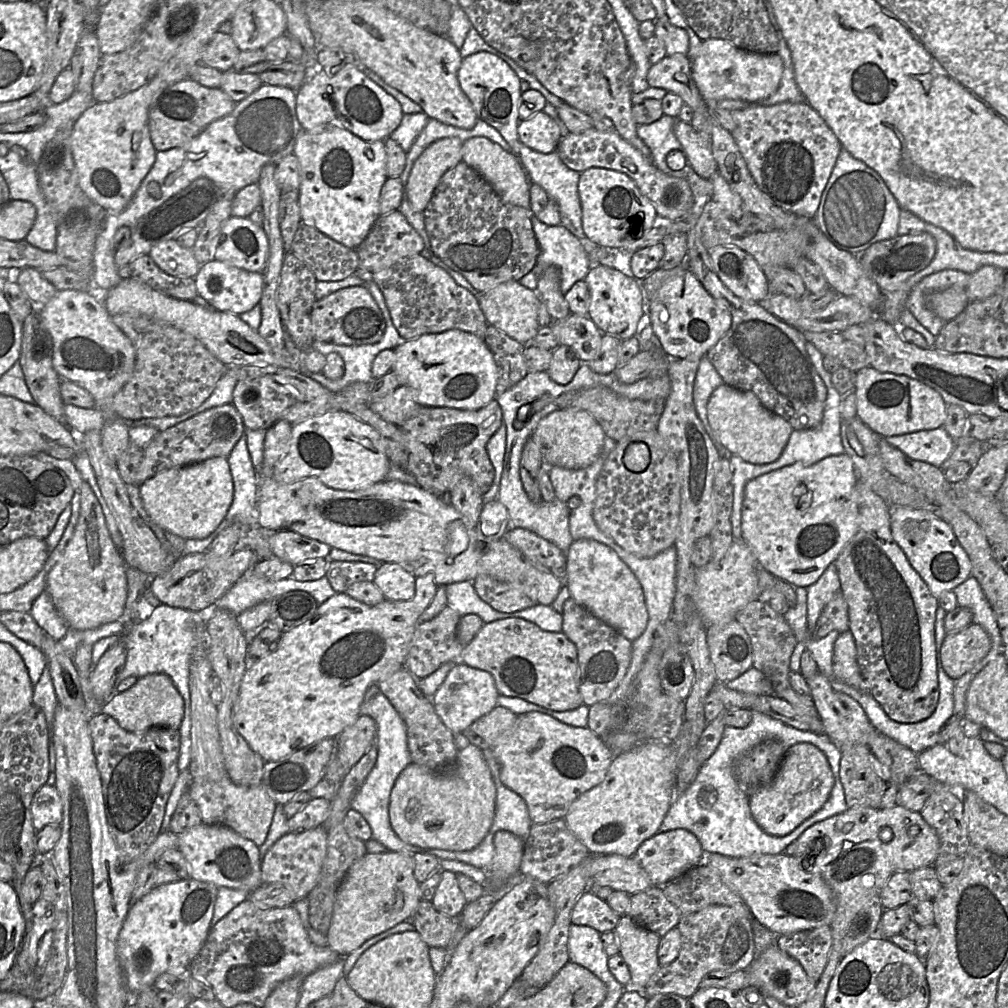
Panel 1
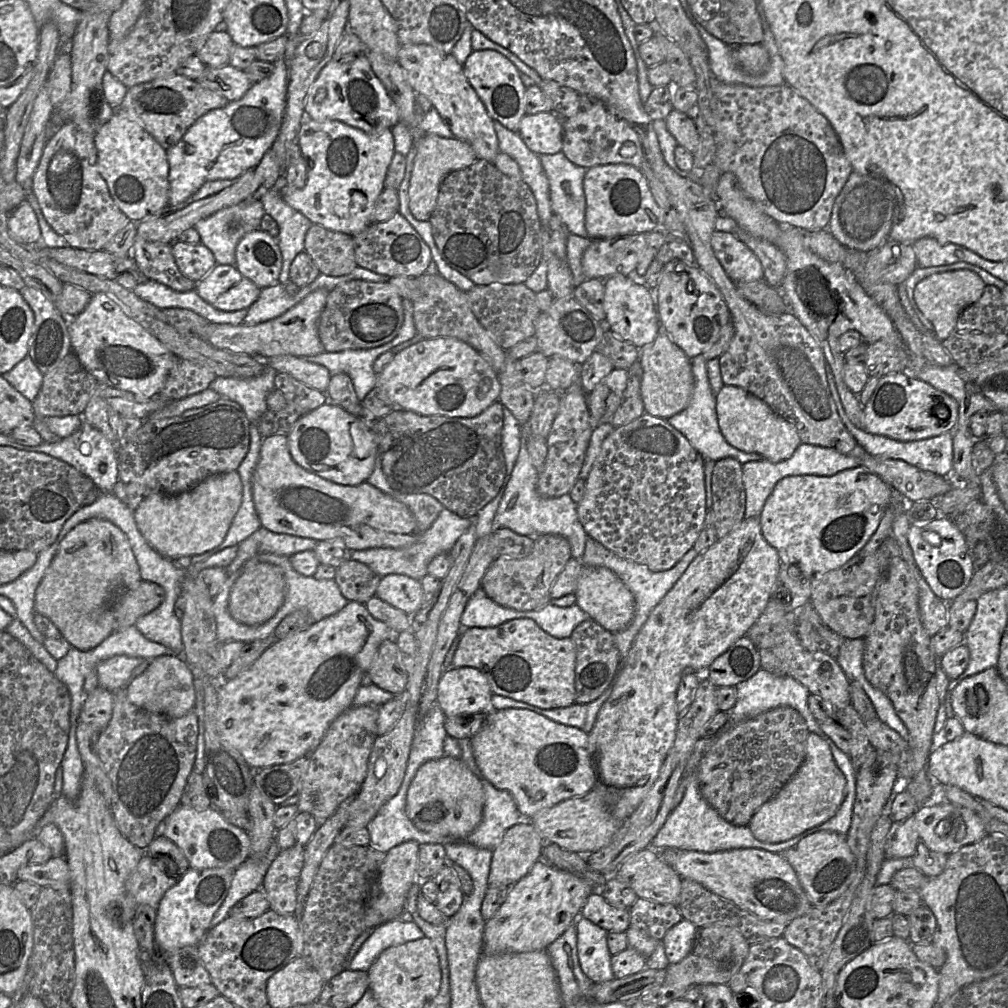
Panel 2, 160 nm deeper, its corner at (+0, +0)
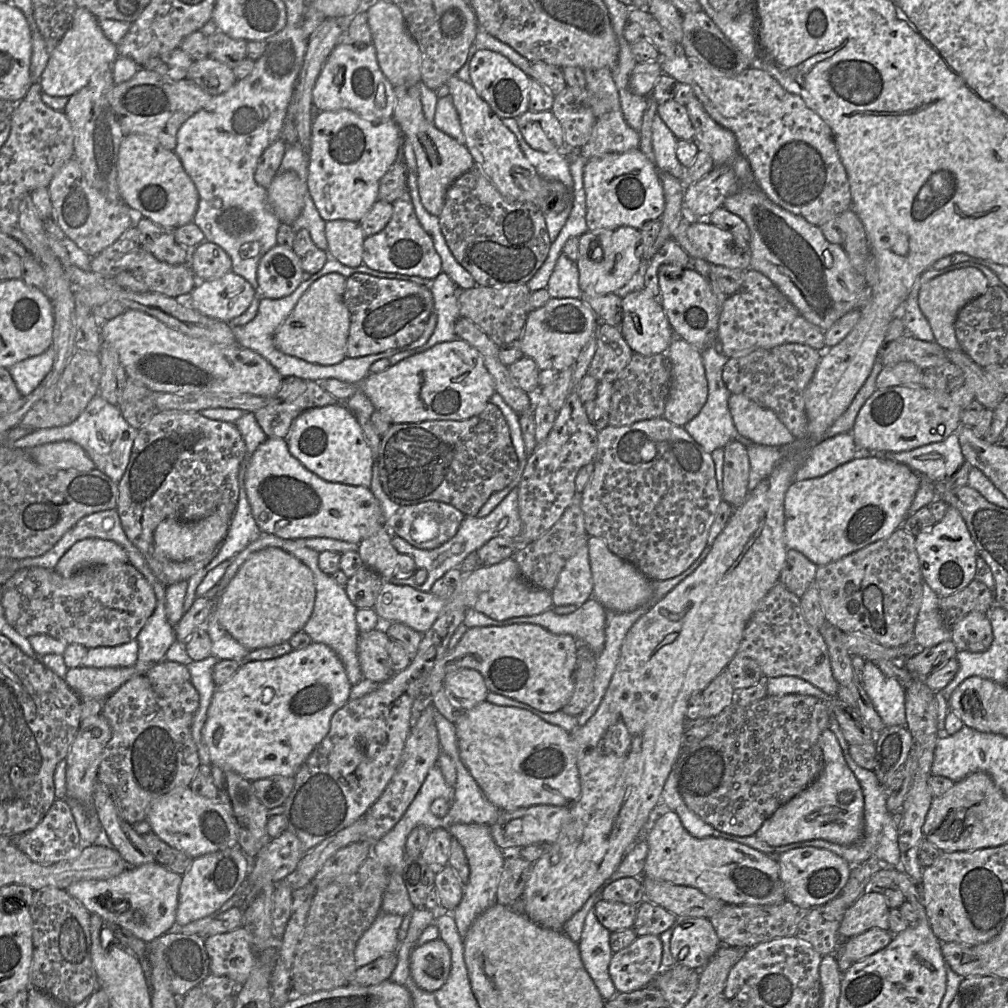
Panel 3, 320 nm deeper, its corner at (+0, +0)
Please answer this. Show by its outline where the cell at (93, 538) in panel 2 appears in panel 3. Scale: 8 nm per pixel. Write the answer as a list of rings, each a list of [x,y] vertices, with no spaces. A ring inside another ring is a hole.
[[[86,538],[69,548],[59,559],[54,570],[63,577],[69,577],[87,567],[127,561],[126,551],[114,541]]]

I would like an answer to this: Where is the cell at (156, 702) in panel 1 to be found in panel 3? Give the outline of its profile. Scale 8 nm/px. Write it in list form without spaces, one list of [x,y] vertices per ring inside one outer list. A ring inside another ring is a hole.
[[[167,659],[150,666],[145,676],[159,695],[177,694],[182,684],[191,681],[186,665]]]

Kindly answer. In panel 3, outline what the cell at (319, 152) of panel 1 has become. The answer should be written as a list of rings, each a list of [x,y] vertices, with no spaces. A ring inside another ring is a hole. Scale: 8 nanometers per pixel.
[[[347,109],[315,114],[306,182],[321,218],[325,222],[344,219],[360,223],[378,199],[379,181],[397,160],[402,141],[393,118],[369,122]]]

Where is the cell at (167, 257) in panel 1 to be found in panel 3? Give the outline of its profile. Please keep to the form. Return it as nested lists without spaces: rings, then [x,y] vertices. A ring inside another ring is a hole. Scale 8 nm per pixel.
[[[207,240],[190,250],[189,265],[195,276],[204,280],[217,279],[232,271],[232,261],[228,253]]]

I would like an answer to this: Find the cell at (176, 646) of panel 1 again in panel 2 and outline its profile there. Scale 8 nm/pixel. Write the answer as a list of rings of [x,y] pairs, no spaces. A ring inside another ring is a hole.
[[[116,655],[101,661],[96,667],[99,686],[115,694],[126,687],[132,679],[134,669],[148,660],[150,659]]]

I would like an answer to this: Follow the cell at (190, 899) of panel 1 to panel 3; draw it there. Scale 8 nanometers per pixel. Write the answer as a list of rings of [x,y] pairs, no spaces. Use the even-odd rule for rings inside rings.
[[[238,845],[193,859],[179,887],[176,925],[183,926],[202,919],[221,907],[247,878],[251,861]]]

